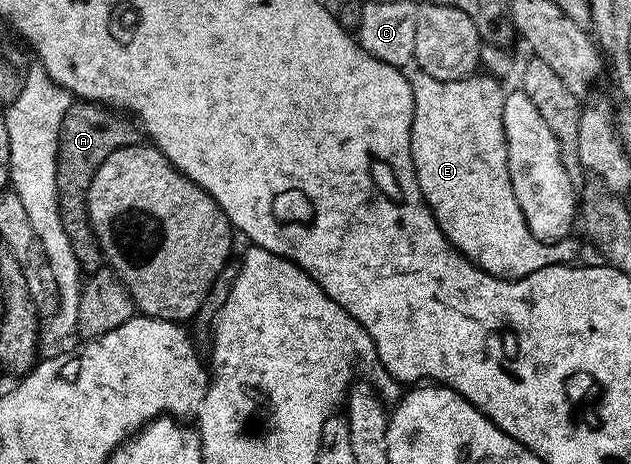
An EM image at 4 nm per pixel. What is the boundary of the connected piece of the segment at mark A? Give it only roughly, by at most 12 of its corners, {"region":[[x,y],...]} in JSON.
{"region":[[74,101],[59,125],[59,213],[81,270],[103,266],[87,193],[132,118]]}

